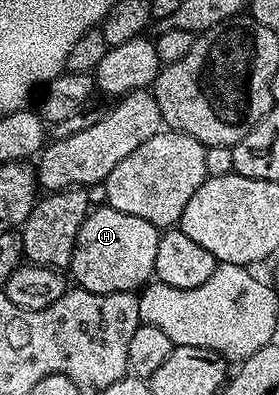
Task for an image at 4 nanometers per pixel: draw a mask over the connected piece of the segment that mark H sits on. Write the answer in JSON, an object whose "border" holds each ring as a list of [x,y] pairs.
{"border":[[[100,204],[100,209],[92,208],[87,218],[77,231],[75,246],[69,266],[70,276],[75,276],[74,284],[85,291],[94,293],[129,293],[142,290],[152,280],[157,263],[157,243],[160,226],[149,223],[145,219],[137,219],[137,215],[125,215],[125,211],[117,211],[112,205]]]}

